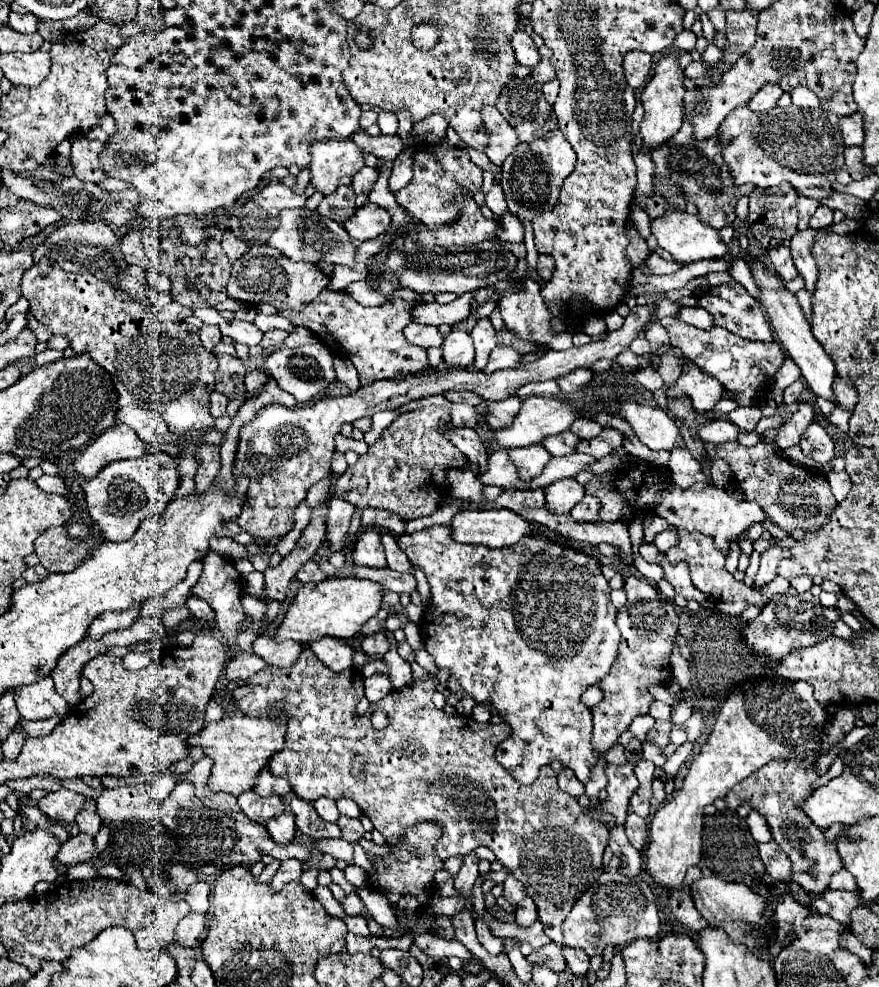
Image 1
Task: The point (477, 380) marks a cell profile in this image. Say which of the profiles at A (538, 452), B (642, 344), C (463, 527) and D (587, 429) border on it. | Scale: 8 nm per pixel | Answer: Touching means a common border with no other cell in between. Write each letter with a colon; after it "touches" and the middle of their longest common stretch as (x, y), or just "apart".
A: apart
B: touches (633, 339)
C: apart
D: apart

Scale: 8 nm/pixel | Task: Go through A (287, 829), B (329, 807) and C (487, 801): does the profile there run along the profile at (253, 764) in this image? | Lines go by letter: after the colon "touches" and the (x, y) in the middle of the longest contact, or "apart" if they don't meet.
A: apart
B: apart
C: touches (284, 738)

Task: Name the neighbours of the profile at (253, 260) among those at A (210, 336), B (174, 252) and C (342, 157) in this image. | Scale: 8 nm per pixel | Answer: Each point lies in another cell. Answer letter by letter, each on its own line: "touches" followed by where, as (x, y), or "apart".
A: apart
B: touches (228, 279)
C: apart

